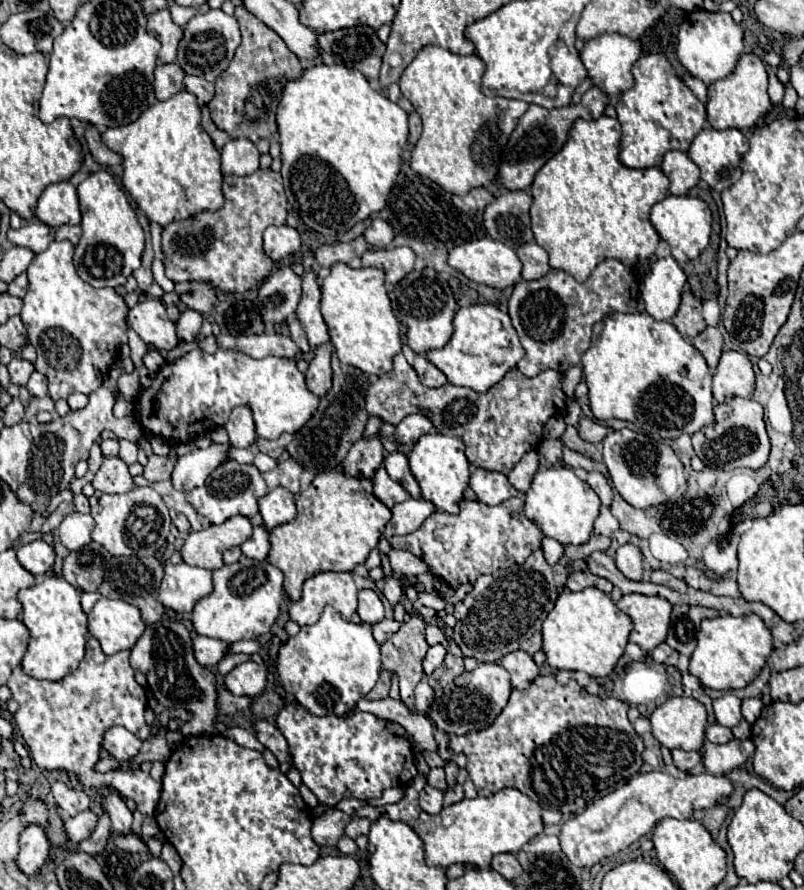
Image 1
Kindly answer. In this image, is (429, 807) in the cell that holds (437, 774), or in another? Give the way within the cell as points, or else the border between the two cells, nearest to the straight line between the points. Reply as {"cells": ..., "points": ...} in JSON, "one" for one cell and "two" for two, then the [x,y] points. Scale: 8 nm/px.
{"cells":"two","points":[[426,783],[443,792]]}

